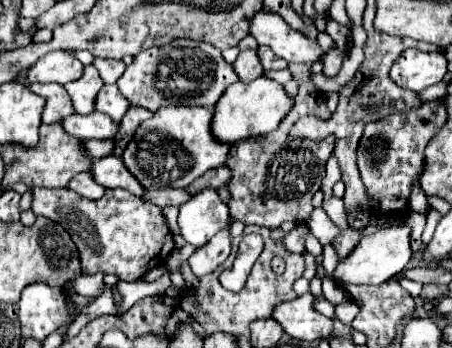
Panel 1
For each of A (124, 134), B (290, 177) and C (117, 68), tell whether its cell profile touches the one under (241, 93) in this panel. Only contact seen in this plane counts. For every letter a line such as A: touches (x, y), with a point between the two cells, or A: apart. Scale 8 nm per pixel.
A: apart
B: touches (270, 132)
C: apart

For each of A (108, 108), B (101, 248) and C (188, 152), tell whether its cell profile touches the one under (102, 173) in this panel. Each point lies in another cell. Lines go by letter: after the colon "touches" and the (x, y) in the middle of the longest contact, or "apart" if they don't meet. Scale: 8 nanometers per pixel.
A: apart
B: touches (127, 190)
C: touches (132, 174)

